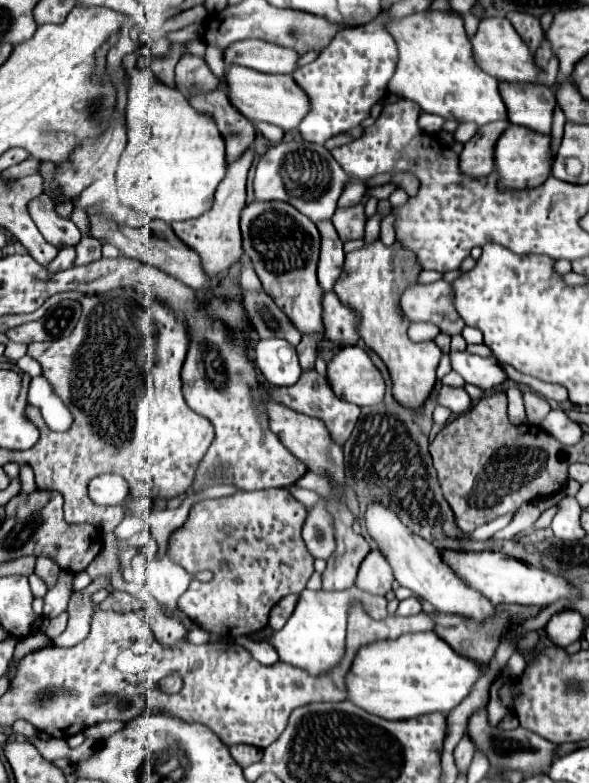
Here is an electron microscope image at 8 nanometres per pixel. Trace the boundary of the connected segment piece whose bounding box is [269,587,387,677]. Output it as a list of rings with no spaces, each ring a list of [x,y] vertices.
[[[357,587],[345,589],[345,591],[303,591],[299,597],[299,603],[293,611],[293,615],[289,617],[289,621],[285,623],[285,627],[281,631],[275,631],[273,637],[269,639],[269,643],[277,649],[279,659],[283,663],[289,663],[297,669],[303,669],[305,673],[319,677],[329,673],[333,667],[337,667],[341,663],[341,659],[345,657],[345,617],[347,617],[347,601],[353,599],[361,599],[361,601],[369,601],[369,609],[373,617],[385,617],[387,609],[387,599],[381,595],[373,595],[367,591],[361,591]]]

